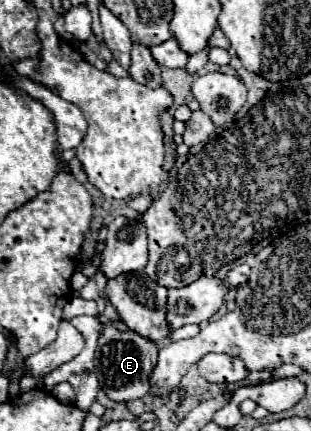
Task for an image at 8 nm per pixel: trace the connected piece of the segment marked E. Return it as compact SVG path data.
M105 326L105 332L97 342L93 358L95 374L105 394L117 402L131 402L143 398L149 392L149 378L151 370L155 368L159 350L161 350L159 342L151 342L149 338L143 338L135 332L119 332L111 326Z

